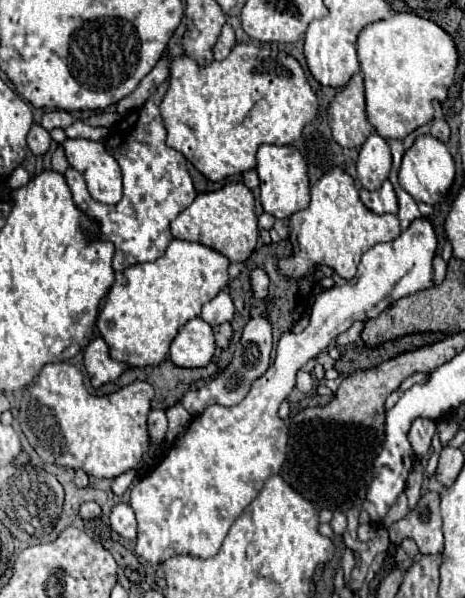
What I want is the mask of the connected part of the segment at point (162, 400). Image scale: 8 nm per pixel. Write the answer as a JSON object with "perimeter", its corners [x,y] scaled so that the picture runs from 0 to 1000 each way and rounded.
{"perimeter":[[[353,600],[344,610],[331,614],[310,614],[310,617],[275,617],[267,624],[271,640],[284,640],[292,630],[318,637],[331,644],[331,667],[327,667],[327,684],[361,684],[378,677],[396,657],[409,651],[409,644],[426,634],[447,634],[469,620],[465,607],[447,607],[443,614],[430,617],[391,617],[378,614],[366,600]]]}

